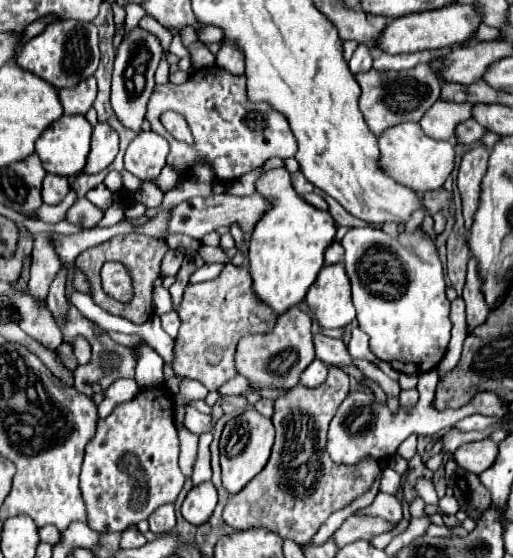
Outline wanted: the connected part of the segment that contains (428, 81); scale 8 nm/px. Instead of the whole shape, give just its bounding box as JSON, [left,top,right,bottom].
[356,65,440,135]

